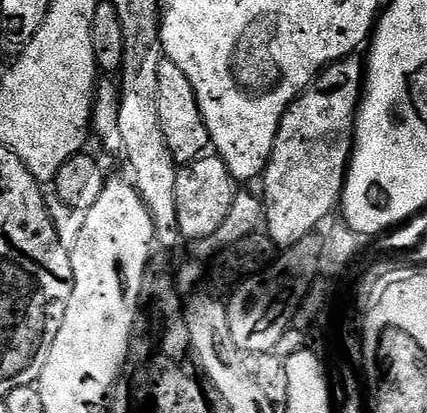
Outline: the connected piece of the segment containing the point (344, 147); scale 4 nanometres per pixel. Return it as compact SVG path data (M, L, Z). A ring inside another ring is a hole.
M349 56L320 71L316 79L289 104L288 111L282 116L272 155L262 175L262 183L264 182L262 226L273 247L287 248L304 238L313 237L320 222L326 221L328 213L339 207L340 193L344 191L344 178L348 175L348 163L352 161L356 112L360 108L364 80L365 63L361 59L359 62L358 59L359 57Z

